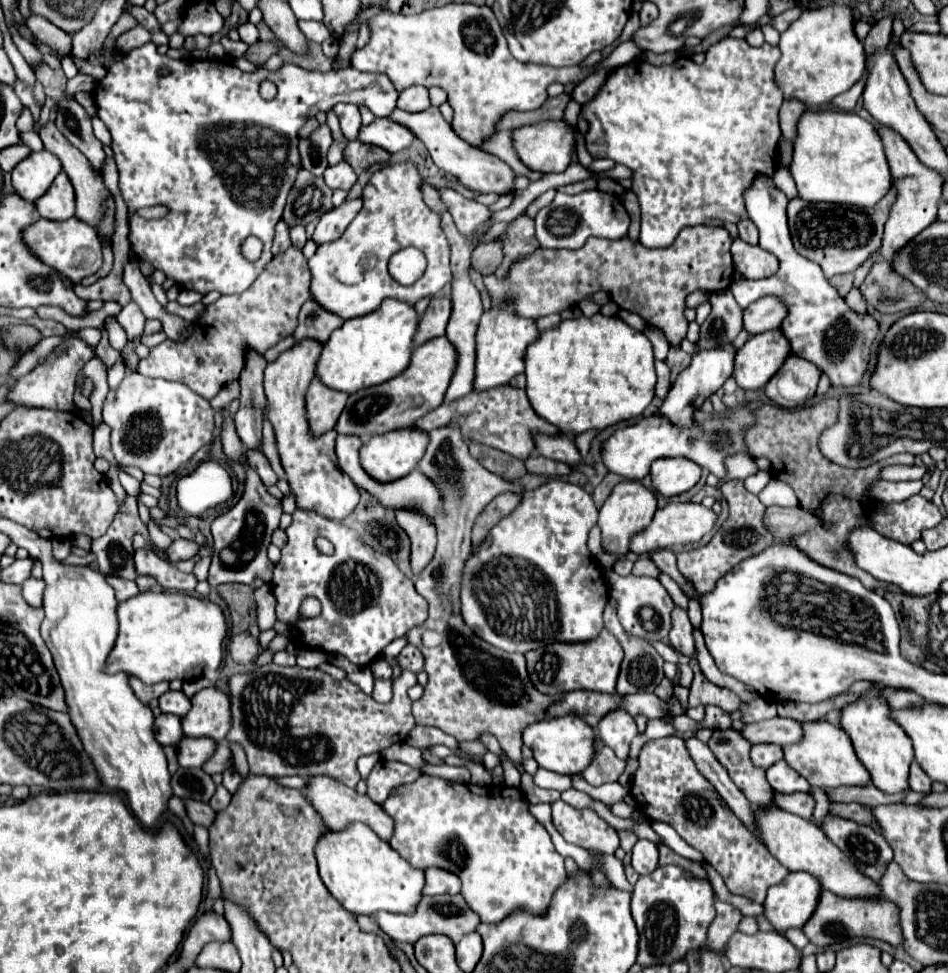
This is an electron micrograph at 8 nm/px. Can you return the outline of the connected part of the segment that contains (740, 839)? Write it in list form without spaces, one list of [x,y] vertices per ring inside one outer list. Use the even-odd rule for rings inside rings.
[[[664,737],[650,741],[642,747],[638,761],[640,767],[630,787],[636,809],[640,809],[650,821],[672,825],[690,847],[702,851],[706,861],[722,875],[730,893],[748,897],[762,905],[766,891],[780,883],[788,875],[788,869],[784,869],[778,861],[772,861],[772,855],[764,849],[764,845],[752,837],[742,821],[728,809],[728,805],[724,805],[712,785],[696,773],[696,765],[692,765],[692,759],[684,749],[684,739]]]

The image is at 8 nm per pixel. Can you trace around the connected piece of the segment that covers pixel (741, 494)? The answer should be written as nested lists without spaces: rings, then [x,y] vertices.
[[[730,479],[726,481],[722,487],[720,487],[728,507],[730,507],[730,513],[728,513],[728,519],[722,523],[720,531],[708,541],[708,545],[704,547],[696,547],[696,549],[682,549],[678,551],[678,569],[680,573],[690,579],[694,583],[694,587],[702,593],[708,593],[716,587],[716,581],[720,577],[724,577],[728,571],[732,571],[740,561],[752,557],[752,555],[758,555],[760,551],[768,549],[772,543],[774,543],[774,537],[772,533],[766,529],[762,517],[764,517],[764,511],[766,507],[758,501],[756,495],[748,493],[744,489],[744,483],[742,481],[736,481],[736,479]]]

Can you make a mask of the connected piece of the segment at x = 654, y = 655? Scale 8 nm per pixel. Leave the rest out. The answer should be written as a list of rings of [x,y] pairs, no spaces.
[[[624,635],[618,639],[624,649],[624,661],[620,667],[620,677],[617,679],[616,692],[624,696],[634,693],[654,693],[654,689],[664,679],[664,659],[658,651],[638,639]]]

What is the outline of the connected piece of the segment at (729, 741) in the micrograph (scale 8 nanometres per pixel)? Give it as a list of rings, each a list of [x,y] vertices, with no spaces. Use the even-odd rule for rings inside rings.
[[[716,729],[708,741],[708,747],[750,803],[764,805],[764,801],[772,801],[772,789],[766,781],[766,773],[752,769],[752,761],[748,761],[750,745],[738,731]]]

